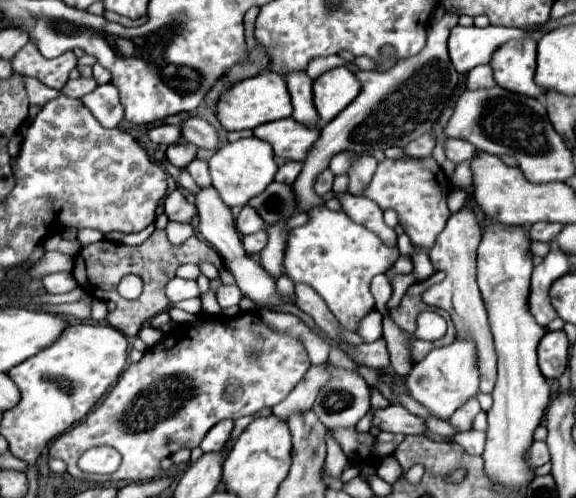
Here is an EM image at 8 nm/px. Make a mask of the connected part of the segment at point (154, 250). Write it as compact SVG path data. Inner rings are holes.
M154 231L142 245L124 245L124 243L116 243L116 241L98 241L94 245L82 247L80 253L74 257L74 269L72 275L76 277L76 281L82 285L82 289L90 295L90 297L98 297L98 299L114 299L116 301L116 309L106 317L108 323L112 327L116 327L118 331L122 331L128 337L136 337L140 327L150 321L154 315L166 311L170 307L166 295L164 295L164 287L166 283L176 275L176 269L184 263L192 263L192 265L200 265L200 263L212 263L216 269L222 269L224 263L218 257L218 253L206 243L200 241L196 235L192 235L184 245L174 247L170 245L170 241L166 239L164 231ZM124 275L138 275L144 281L144 291L138 299L134 301L124 301L122 297L110 295L116 293L116 285Z

